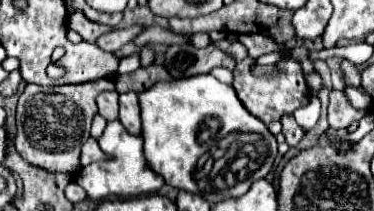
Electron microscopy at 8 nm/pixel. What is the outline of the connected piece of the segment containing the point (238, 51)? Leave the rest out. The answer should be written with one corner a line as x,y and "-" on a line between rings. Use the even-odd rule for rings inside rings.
223,39
223,41
217,41
217,47
221,47
225,53
233,55
237,65
233,69
233,75
235,75
235,81
233,81
233,89
235,93
239,95
243,107
255,115
257,119
261,119
263,123
271,123
271,121
279,121
281,115
285,113
293,113
295,109
303,107
309,103
309,87
305,83
305,77
303,77
303,71
301,71
301,65
293,59
283,59
279,63
279,73
277,75
265,75
265,77
259,77
253,73
253,57
249,57
247,49
243,43
239,41
229,41
229,39

